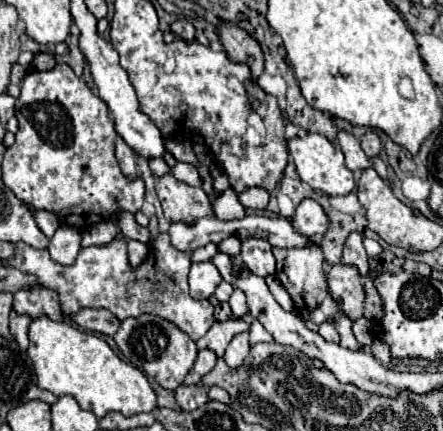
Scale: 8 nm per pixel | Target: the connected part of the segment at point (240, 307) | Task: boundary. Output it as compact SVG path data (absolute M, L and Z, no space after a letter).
M234 290L234 292L232 292L232 296L230 296L230 300L228 300L228 304L230 304L232 314L234 314L236 318L242 318L242 316L248 312L246 296L244 296L244 292L242 292L242 290Z

